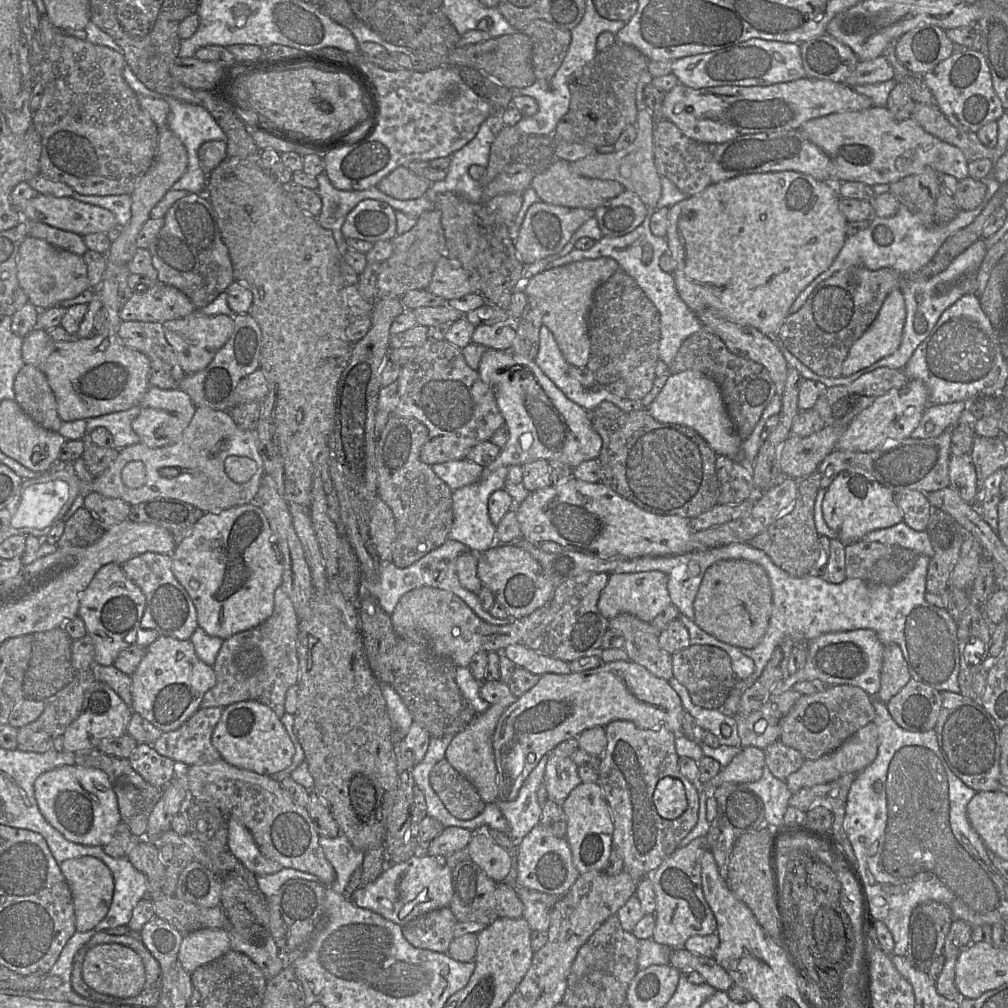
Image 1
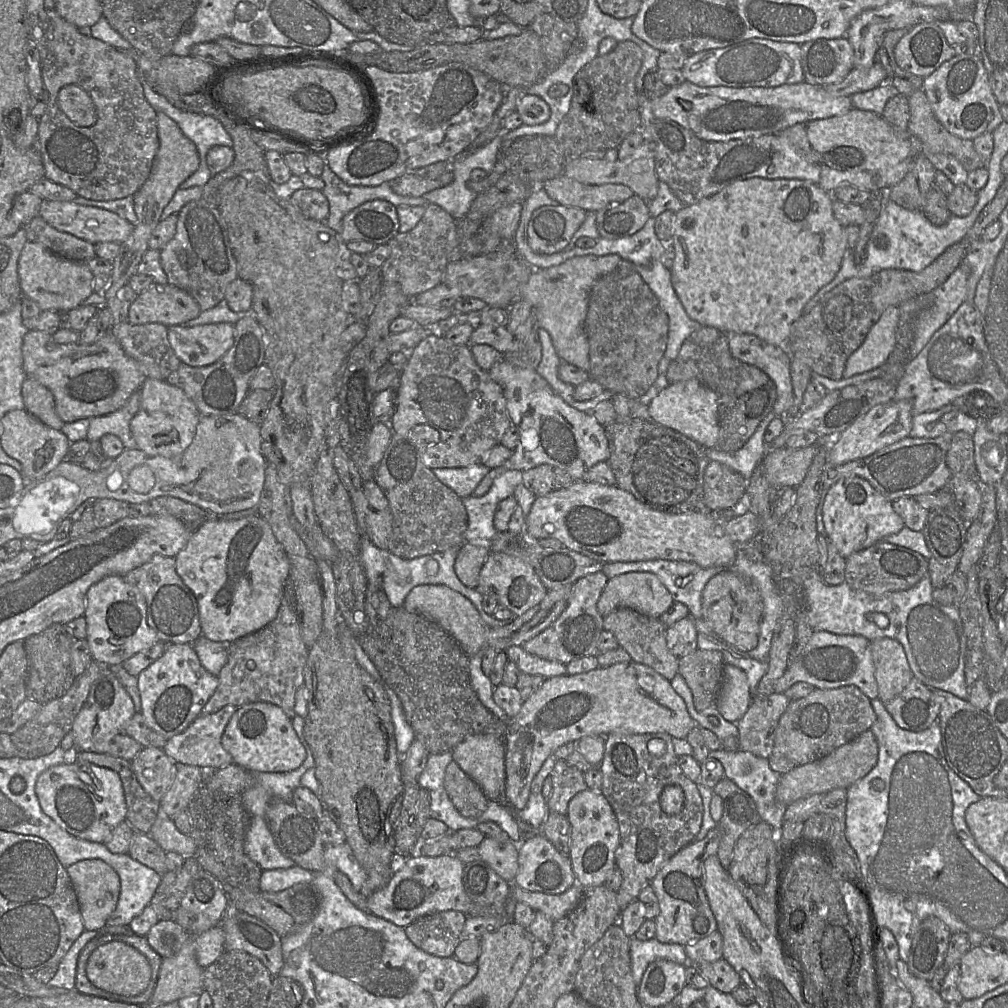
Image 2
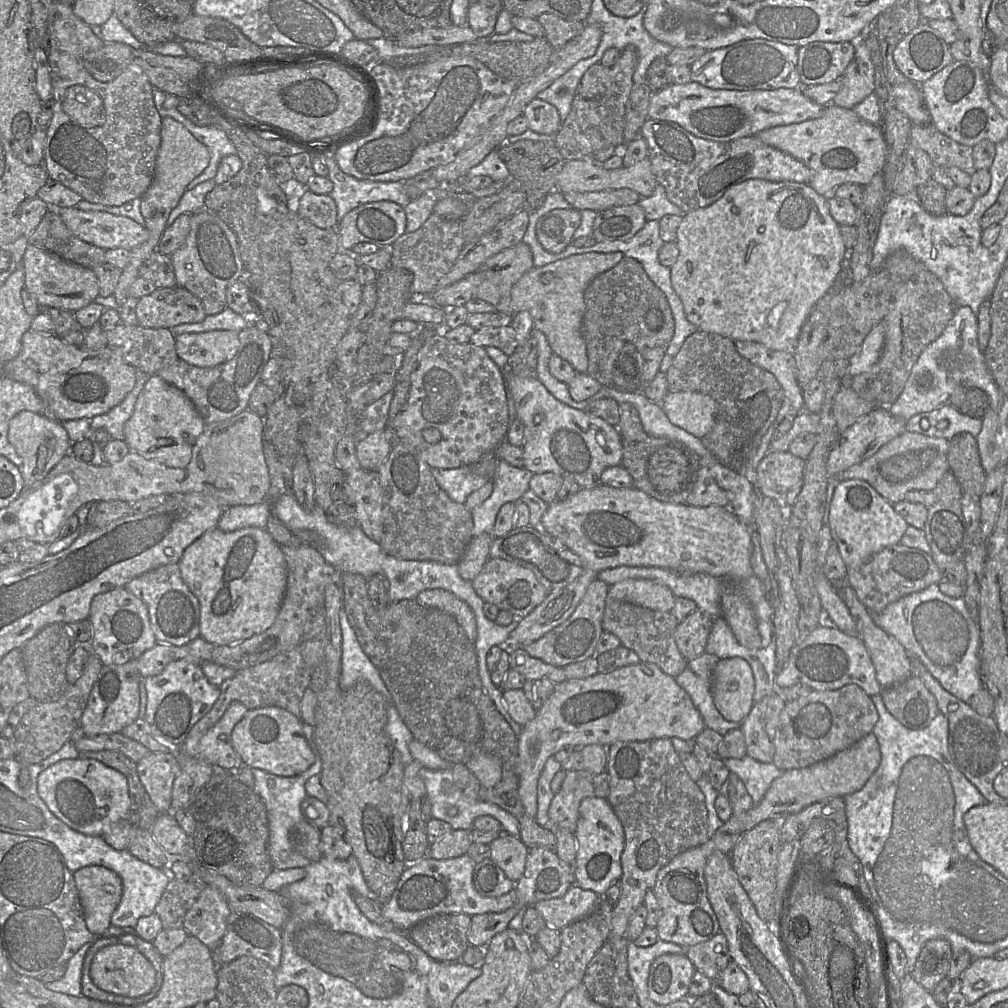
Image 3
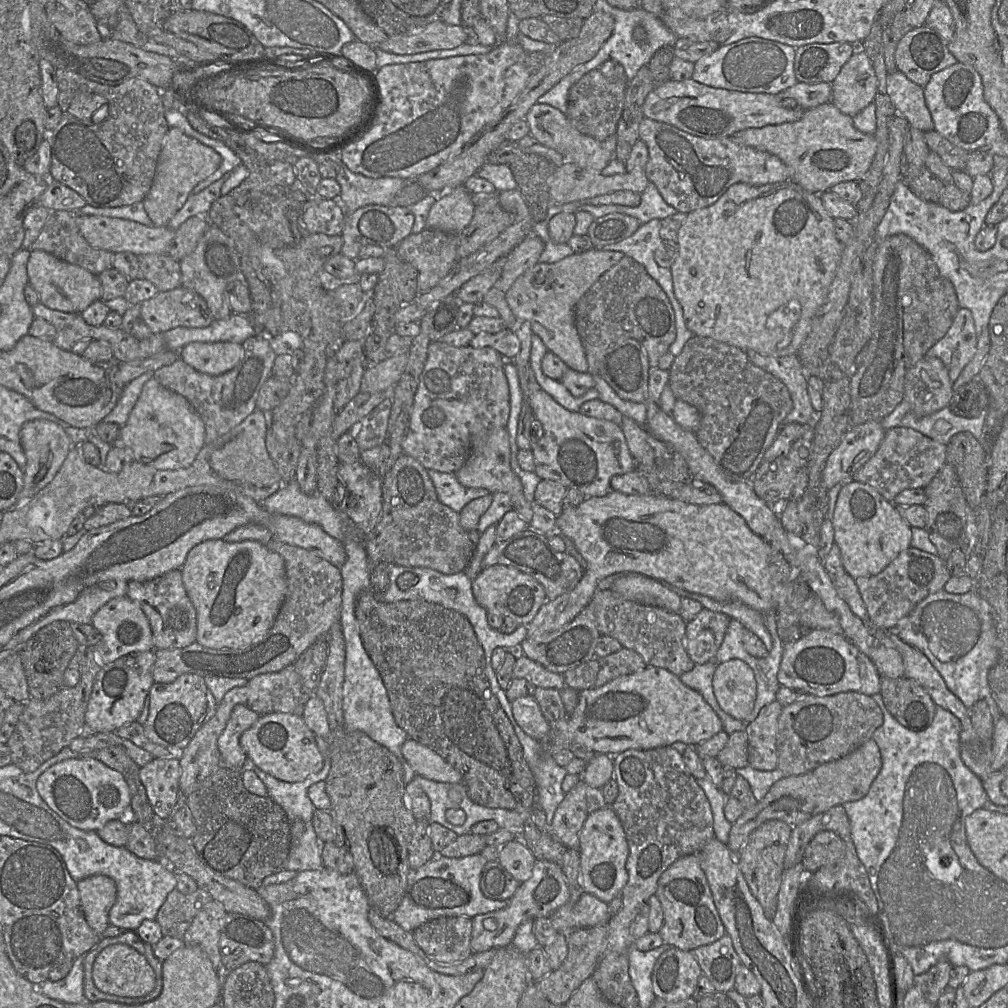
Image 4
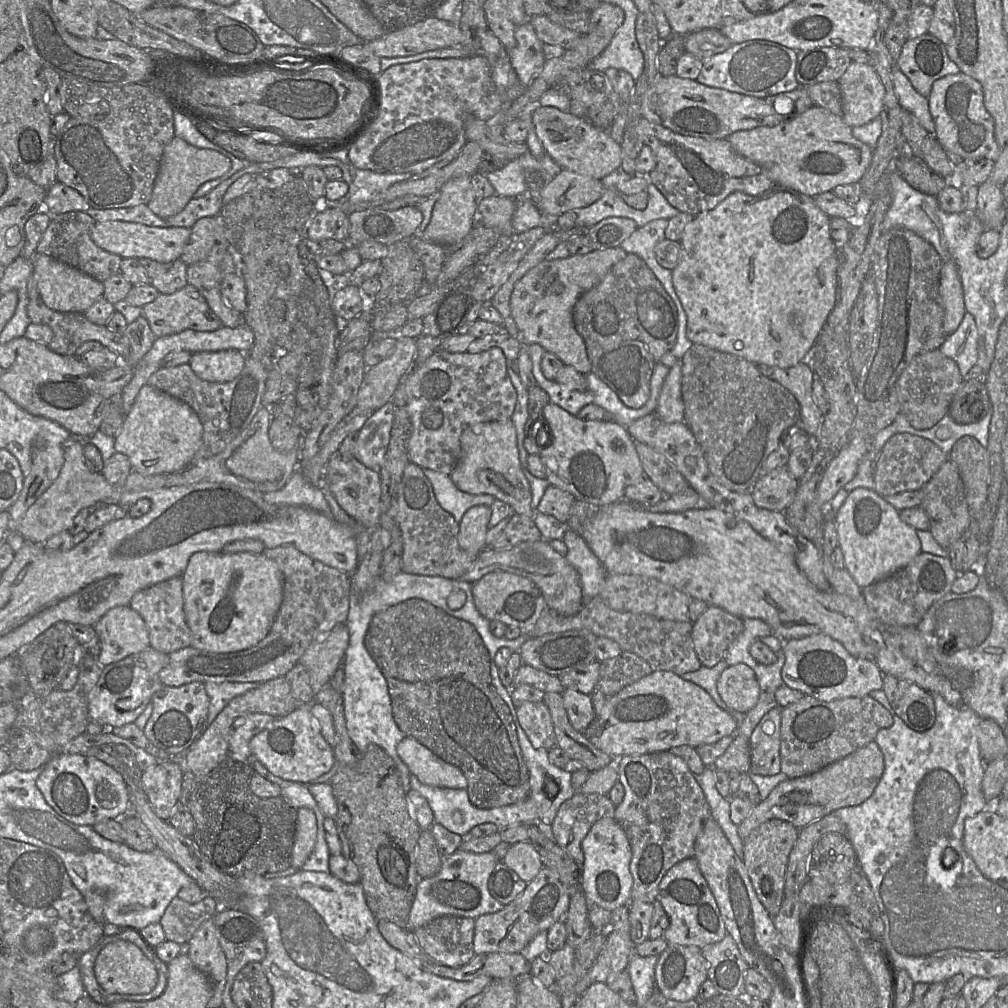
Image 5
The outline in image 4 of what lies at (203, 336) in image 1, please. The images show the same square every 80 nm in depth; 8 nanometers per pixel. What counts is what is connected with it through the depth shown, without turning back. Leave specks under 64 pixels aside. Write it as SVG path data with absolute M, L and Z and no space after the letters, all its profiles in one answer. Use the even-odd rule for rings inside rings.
M192 342L179 351L179 357L199 372L218 376L239 364L243 347L234 342Z

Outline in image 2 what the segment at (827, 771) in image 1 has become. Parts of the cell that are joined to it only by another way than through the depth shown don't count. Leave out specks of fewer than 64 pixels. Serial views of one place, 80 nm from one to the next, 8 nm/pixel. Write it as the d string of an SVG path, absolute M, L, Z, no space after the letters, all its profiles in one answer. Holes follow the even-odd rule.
M871 729L867 730L827 756L804 765L796 765L792 770L781 775L775 798L778 802L788 806L796 800L813 794L826 793L836 788L848 789L876 766L878 756L879 746L875 735Z

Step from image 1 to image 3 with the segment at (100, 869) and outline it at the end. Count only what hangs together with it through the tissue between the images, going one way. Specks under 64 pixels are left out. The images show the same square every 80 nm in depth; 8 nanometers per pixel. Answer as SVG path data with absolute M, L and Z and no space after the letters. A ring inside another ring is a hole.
M98 865L78 869L73 878L88 930L93 935L102 935L110 927L111 916L121 900L121 878Z

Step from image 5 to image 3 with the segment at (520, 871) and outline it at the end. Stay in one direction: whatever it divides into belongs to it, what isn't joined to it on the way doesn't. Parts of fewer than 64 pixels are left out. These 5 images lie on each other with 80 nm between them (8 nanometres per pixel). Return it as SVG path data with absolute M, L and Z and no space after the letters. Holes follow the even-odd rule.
M501 832L501 835L490 844L490 859L493 860L514 882L517 882L525 871L529 848L518 837Z

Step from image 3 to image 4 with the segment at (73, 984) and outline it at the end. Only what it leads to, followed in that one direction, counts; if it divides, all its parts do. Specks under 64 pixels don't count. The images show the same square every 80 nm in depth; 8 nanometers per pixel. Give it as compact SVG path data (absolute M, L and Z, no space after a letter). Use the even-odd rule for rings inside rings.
M83 956L78 957L74 960L73 966L70 972L61 980L51 981L48 978L41 982L40 984L34 984L38 986L38 991L43 995L60 1001L64 1004L78 1004L86 1000L84 995L84 966L83 966Z

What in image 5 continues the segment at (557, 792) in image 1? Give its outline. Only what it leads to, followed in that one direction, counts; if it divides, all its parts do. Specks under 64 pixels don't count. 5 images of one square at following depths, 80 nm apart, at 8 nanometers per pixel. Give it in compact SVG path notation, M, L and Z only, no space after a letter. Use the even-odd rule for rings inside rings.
M577 791L560 806L552 823L555 842L582 867L583 839L595 822L606 817L614 818L615 809L607 795Z

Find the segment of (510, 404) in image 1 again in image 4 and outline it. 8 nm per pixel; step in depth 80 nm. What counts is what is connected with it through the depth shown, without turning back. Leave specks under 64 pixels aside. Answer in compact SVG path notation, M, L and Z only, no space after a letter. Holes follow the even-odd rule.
M540 389L528 398L534 419L541 423L543 435L541 438L532 435L531 451L535 460L534 473L541 479L557 481L567 488L580 491L585 497L601 497L612 491L610 480L615 475L632 472L636 461L631 455L621 427L611 421L588 417L578 412L572 412L556 402L546 391Z

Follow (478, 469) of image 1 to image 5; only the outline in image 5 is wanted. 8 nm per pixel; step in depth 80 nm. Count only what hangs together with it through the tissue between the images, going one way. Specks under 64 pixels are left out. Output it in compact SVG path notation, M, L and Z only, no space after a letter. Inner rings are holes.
M427 468L423 469L423 472L431 482L439 505L449 512L459 522L459 525L469 508L476 505L491 507L495 500L495 497L490 494L469 494L461 491L453 483L450 475Z

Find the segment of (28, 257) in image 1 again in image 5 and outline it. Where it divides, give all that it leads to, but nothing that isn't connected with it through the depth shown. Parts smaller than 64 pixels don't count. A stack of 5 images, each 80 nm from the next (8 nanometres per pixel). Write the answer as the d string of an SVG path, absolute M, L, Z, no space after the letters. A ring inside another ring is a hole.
M35 254L32 264L33 277L37 284L39 298L48 308L54 311L84 313L103 296L103 282L75 267L60 262L45 254Z

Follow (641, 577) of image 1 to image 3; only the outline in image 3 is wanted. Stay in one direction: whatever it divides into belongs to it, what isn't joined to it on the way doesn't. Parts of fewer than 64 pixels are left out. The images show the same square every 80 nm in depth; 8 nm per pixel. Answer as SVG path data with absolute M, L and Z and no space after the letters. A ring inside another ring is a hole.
M626 579L610 585L607 592L607 599L622 600L661 612L670 612L675 598L665 584L649 579Z

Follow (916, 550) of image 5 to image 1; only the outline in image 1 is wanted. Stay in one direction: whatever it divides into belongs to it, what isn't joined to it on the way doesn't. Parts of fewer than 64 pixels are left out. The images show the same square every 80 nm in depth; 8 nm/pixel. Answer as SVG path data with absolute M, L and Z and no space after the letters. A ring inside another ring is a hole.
M848 468L841 471L826 489L822 504L823 518L843 543L856 542L871 531L888 528L903 521L893 495L892 491L878 483L867 471Z

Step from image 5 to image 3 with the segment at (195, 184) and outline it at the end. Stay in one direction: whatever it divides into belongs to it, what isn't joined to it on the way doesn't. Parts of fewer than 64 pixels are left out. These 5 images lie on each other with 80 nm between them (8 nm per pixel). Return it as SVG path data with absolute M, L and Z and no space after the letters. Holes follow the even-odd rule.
M163 117L161 125L161 144L157 155L153 181L141 199L141 214L144 226L149 231L149 239L142 245L130 251L129 262L119 279L113 296L121 306L129 296L128 289L139 276L142 263L157 250L159 241L168 226L171 211L178 205L181 197L187 191L187 186L199 176L210 164L210 153L207 147L199 142L182 124L171 117Z

